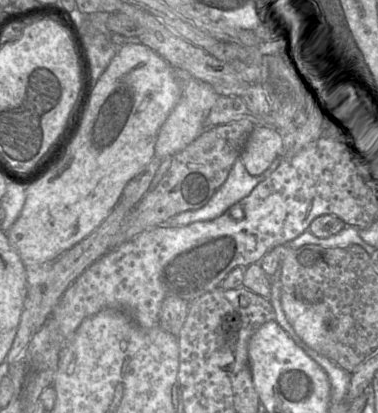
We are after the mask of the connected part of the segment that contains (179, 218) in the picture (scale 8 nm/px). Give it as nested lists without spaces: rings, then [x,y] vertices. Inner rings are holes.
[[[239,157],[224,184],[202,208],[180,213],[159,227],[186,226],[199,221],[211,221],[224,214],[231,206],[247,197],[261,182],[265,181],[276,170],[282,160],[278,157],[271,166],[261,175],[250,175]]]

